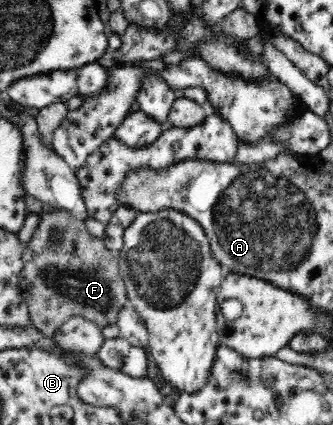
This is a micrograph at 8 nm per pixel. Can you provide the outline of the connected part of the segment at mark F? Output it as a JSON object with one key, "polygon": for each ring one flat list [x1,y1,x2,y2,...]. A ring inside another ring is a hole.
{"polygon":[[62,209,42,211,37,214,37,218,38,222,34,225,32,236,25,244,28,250,24,250,24,264,19,277,19,286,24,294,31,324,50,338,56,336,56,332,68,318,85,318,96,323,101,329,116,324,120,307,128,302,124,283,117,272,119,251,104,249,101,238,88,234,83,221,68,211],[54,230,60,232,58,244,51,244,49,240,50,233]]}

